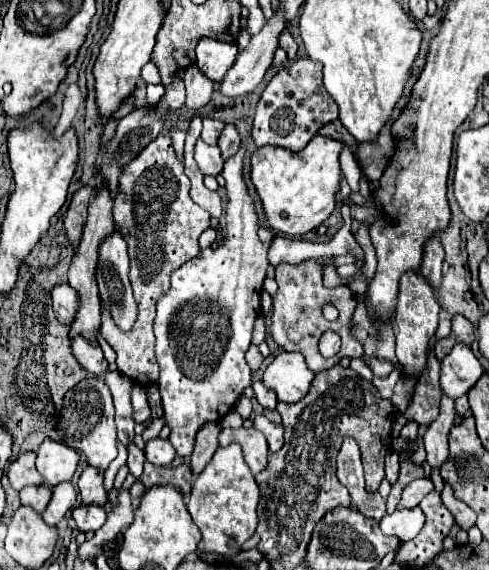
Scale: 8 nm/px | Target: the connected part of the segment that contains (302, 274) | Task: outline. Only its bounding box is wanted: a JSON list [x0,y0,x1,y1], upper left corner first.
[271,258,363,374]

